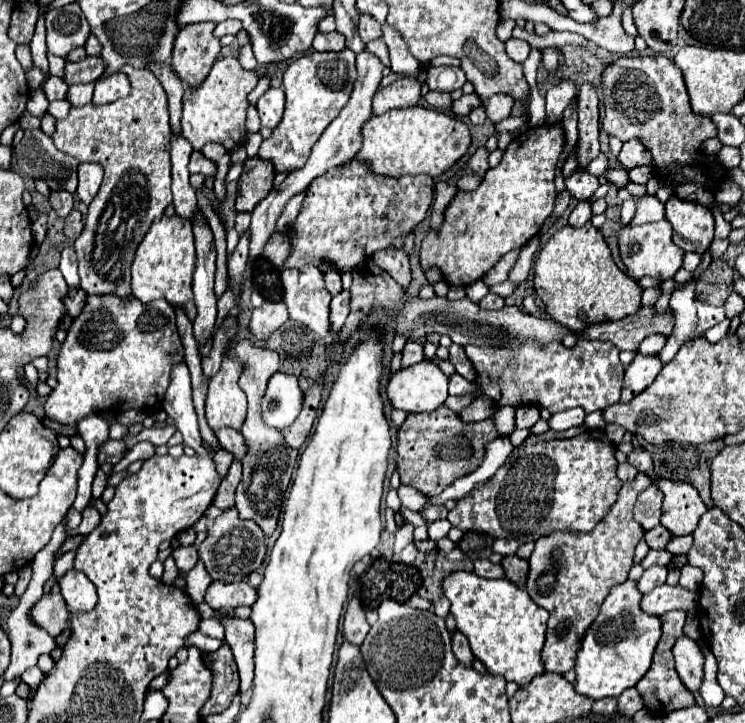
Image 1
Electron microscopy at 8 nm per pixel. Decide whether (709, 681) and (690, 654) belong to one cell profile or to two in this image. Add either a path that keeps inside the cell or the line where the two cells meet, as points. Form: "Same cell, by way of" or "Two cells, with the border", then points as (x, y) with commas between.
Two cells, with the border (699, 691), (700, 685), (703, 681), (703, 666), (705, 663), (702, 650), (699, 646), (700, 642)

